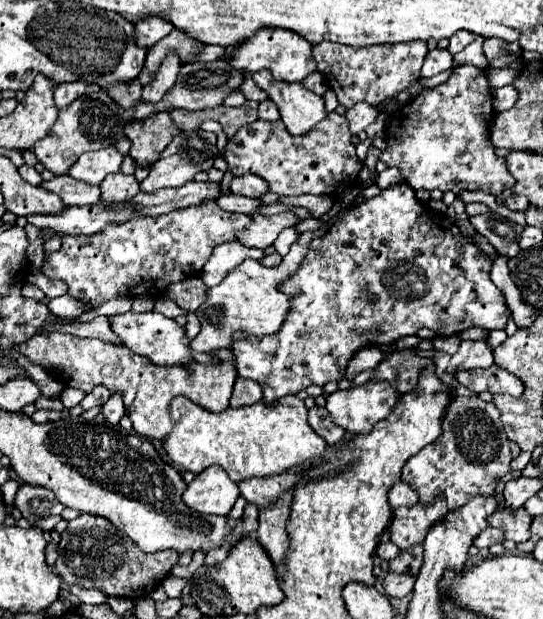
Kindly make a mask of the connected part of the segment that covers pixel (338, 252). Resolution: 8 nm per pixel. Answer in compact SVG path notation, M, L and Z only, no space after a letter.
M397 183L391 185L389 189L381 191L377 197L363 201L361 205L357 205L355 209L351 209L343 219L339 219L325 235L315 237L309 245L309 253L305 255L305 259L301 261L299 269L295 275L291 275L285 283L281 283L281 291L291 299L291 311L287 315L287 321L283 323L281 331L277 335L271 337L263 337L263 339L255 339L255 337L245 337L239 335L235 337L233 343L233 353L235 353L235 363L237 363L237 371L241 377L245 379L253 379L261 385L263 389L263 401L267 405L275 403L277 399L285 397L285 395L297 395L299 391L305 391L309 385L325 385L329 381L341 381L345 375L345 367L349 363L349 359L365 345L391 345L395 343L399 337L405 335L415 335L421 327L427 327L431 331L435 331L441 337L449 337L455 333L461 333L469 327L485 327L485 329L505 329L511 311L505 303L505 295L501 289L495 287L495 283L491 281L491 259L467 237L463 237L457 229L455 223L449 223L447 219L443 219L441 213L435 213L429 207L421 207L421 201L415 197L413 187L409 187L407 183Z

